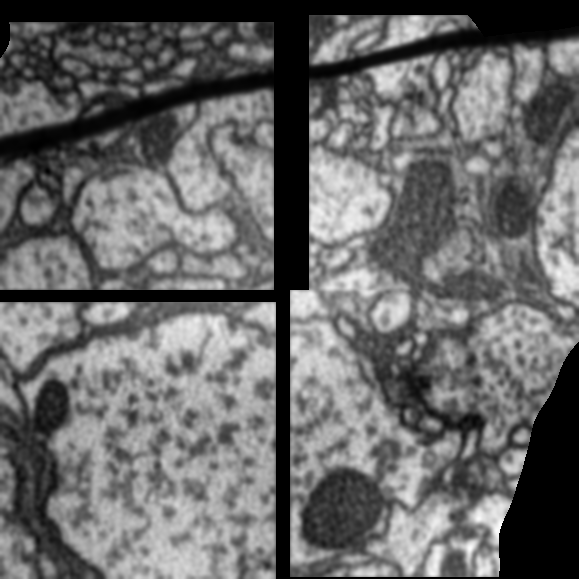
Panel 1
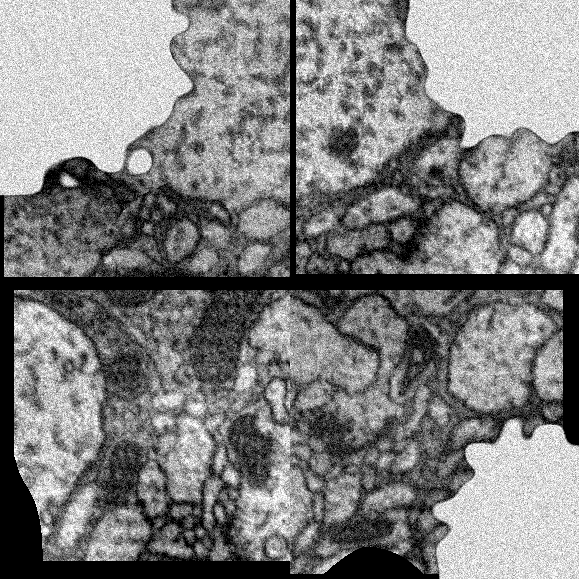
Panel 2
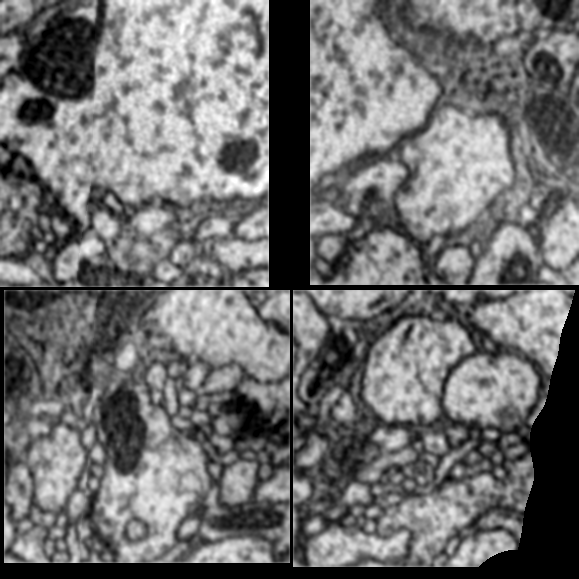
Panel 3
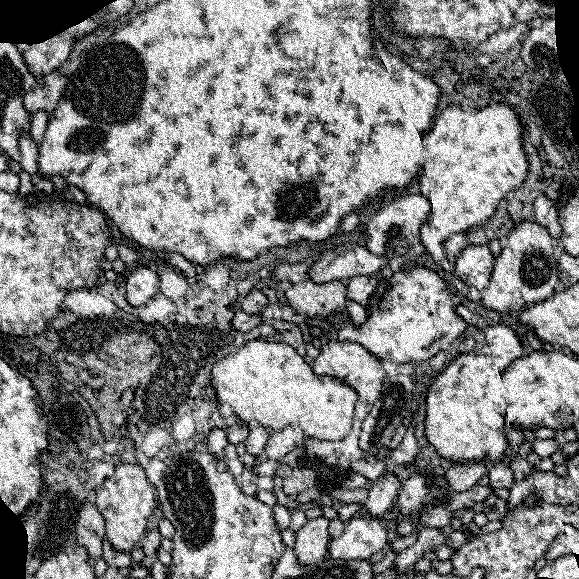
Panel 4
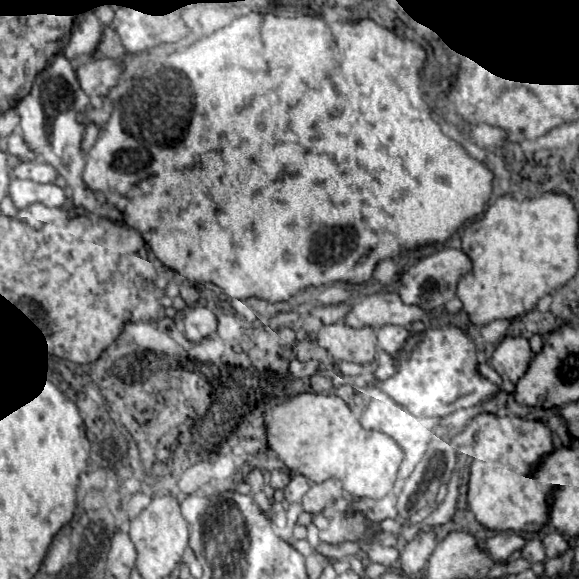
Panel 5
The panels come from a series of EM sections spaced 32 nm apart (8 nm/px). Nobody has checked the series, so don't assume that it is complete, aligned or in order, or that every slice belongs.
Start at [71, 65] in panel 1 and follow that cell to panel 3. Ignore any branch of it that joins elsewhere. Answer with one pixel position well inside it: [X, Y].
[435, 443]

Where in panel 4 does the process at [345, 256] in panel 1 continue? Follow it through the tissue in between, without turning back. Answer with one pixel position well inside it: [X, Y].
[242, 322]

